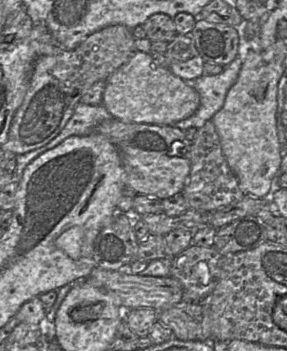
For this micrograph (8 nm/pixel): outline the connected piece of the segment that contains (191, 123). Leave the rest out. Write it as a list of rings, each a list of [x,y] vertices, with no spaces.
[[[245,19],[235,28],[239,35],[237,57],[216,75],[202,75],[199,78],[186,81],[200,96],[200,105],[190,117],[174,124],[175,127],[185,131],[190,127],[199,129],[222,108],[226,95],[236,82],[241,67],[250,50],[250,38],[247,34],[248,21]]]

